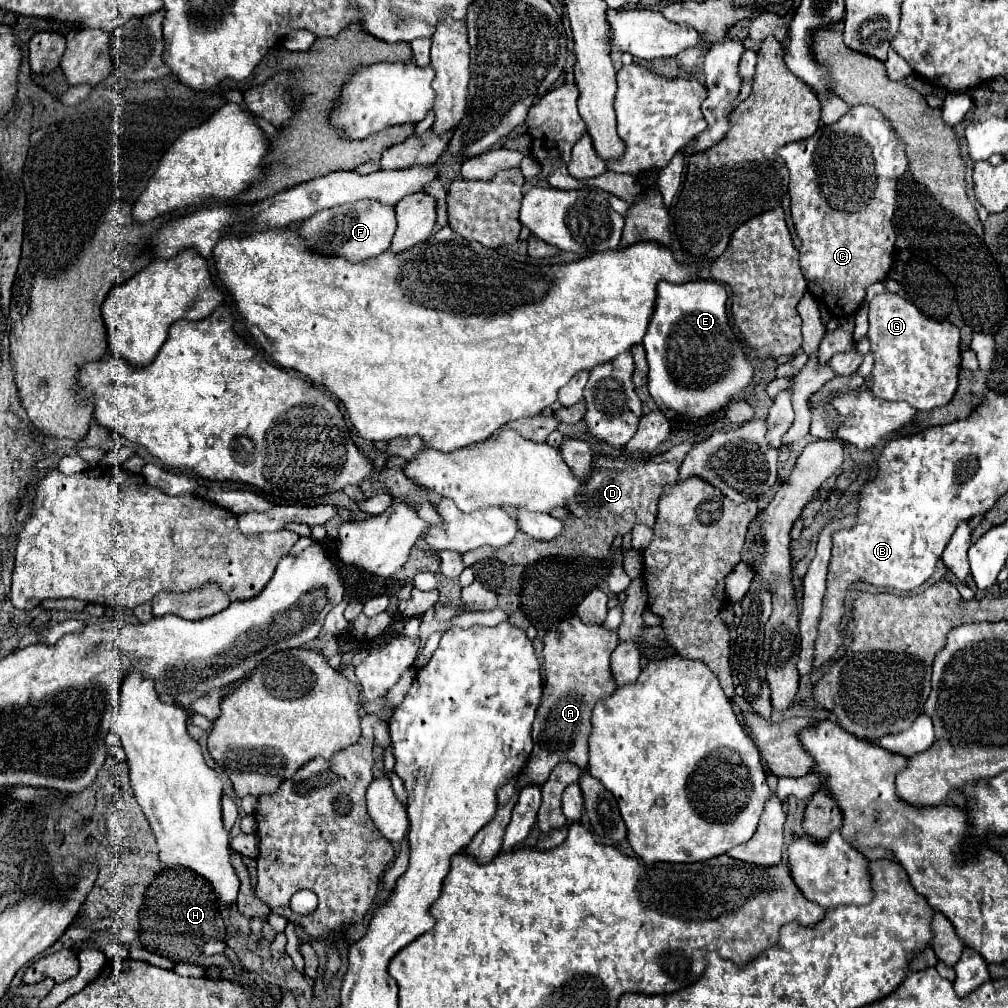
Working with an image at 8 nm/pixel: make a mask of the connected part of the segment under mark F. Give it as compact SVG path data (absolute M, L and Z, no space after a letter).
M357 200L353 204L341 204L317 212L309 220L305 220L299 230L309 248L321 254L343 256L351 262L363 262L367 258L379 256L389 248L393 230L397 230L397 218L393 206L389 204L381 204L377 200Z

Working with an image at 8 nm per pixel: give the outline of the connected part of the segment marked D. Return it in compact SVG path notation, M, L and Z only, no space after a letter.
M693 440L673 446L669 452L665 452L661 456L651 456L649 460L645 460L641 464L627 464L627 462L619 462L619 460L597 458L595 472L591 474L591 480L587 482L585 500L581 504L571 506L571 512L575 516L571 520L563 522L565 532L559 538L555 538L551 542L537 542L531 536L525 536L519 532L515 536L515 540L505 548L479 548L479 550L463 554L461 558L463 558L465 566L487 560L491 556L505 564L517 564L517 566L535 564L545 556L591 556L597 560L611 562L611 570L609 570L605 582L613 594L619 594L621 590L625 590L629 586L631 578L627 576L627 572L623 568L623 552L611 548L613 538L617 534L631 532L635 520L645 522L647 526L655 524L657 500L667 484L677 482L677 470L691 446L693 446Z

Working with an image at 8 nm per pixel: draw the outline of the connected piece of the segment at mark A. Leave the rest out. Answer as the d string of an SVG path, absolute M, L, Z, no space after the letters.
M571 616L563 620L561 624L553 626L545 634L545 694L537 710L537 718L533 722L533 752L529 756L529 762L521 776L511 780L499 790L499 810L497 816L481 828L471 844L463 850L463 854L473 856L477 862L491 862L503 842L505 828L511 820L511 810L517 804L519 790L527 786L529 782L543 784L549 776L549 772L561 762L569 760L575 762L581 770L589 764L589 736L591 736L591 716L593 708L599 700L611 696L611 690L615 688L611 668L609 668L609 656L617 648L617 632L607 632L603 626L589 626L583 624L577 616Z

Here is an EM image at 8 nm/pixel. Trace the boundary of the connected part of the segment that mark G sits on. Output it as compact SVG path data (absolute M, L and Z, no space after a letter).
M883 292L869 302L871 354L875 358L871 370L869 392L889 402L907 402L915 410L933 410L949 404L957 392L961 372L959 328L923 316L911 302L897 292Z

